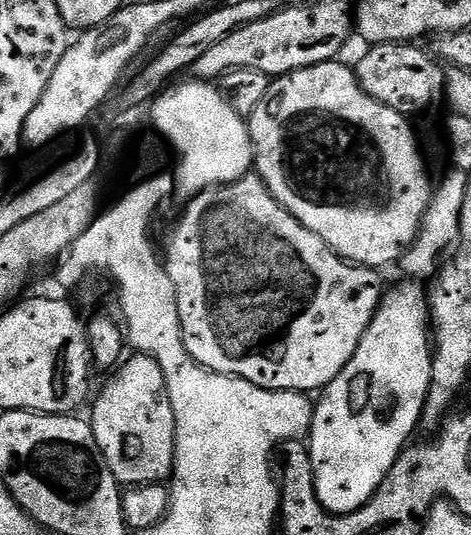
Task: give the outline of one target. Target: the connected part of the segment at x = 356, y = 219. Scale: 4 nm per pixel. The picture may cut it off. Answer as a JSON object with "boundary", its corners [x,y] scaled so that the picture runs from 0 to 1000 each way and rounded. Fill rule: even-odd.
{"boundary":[[[726,114],[682,118],[654,129],[624,133],[618,140],[592,140],[575,153],[569,174],[552,196],[527,219],[531,265],[539,271],[537,318],[554,331],[556,344],[573,355],[573,366],[594,381],[637,421],[662,428],[671,443],[679,443],[722,482],[735,490],[771,499],[811,503],[817,492],[843,493],[858,471],[879,454],[883,436],[896,428],[896,413],[904,393],[913,387],[917,370],[917,342],[913,350],[913,320],[904,314],[904,297],[887,277],[887,260],[870,239],[873,224],[851,215],[841,204],[781,181],[760,157],[760,144],[749,123],[732,125]]]}

